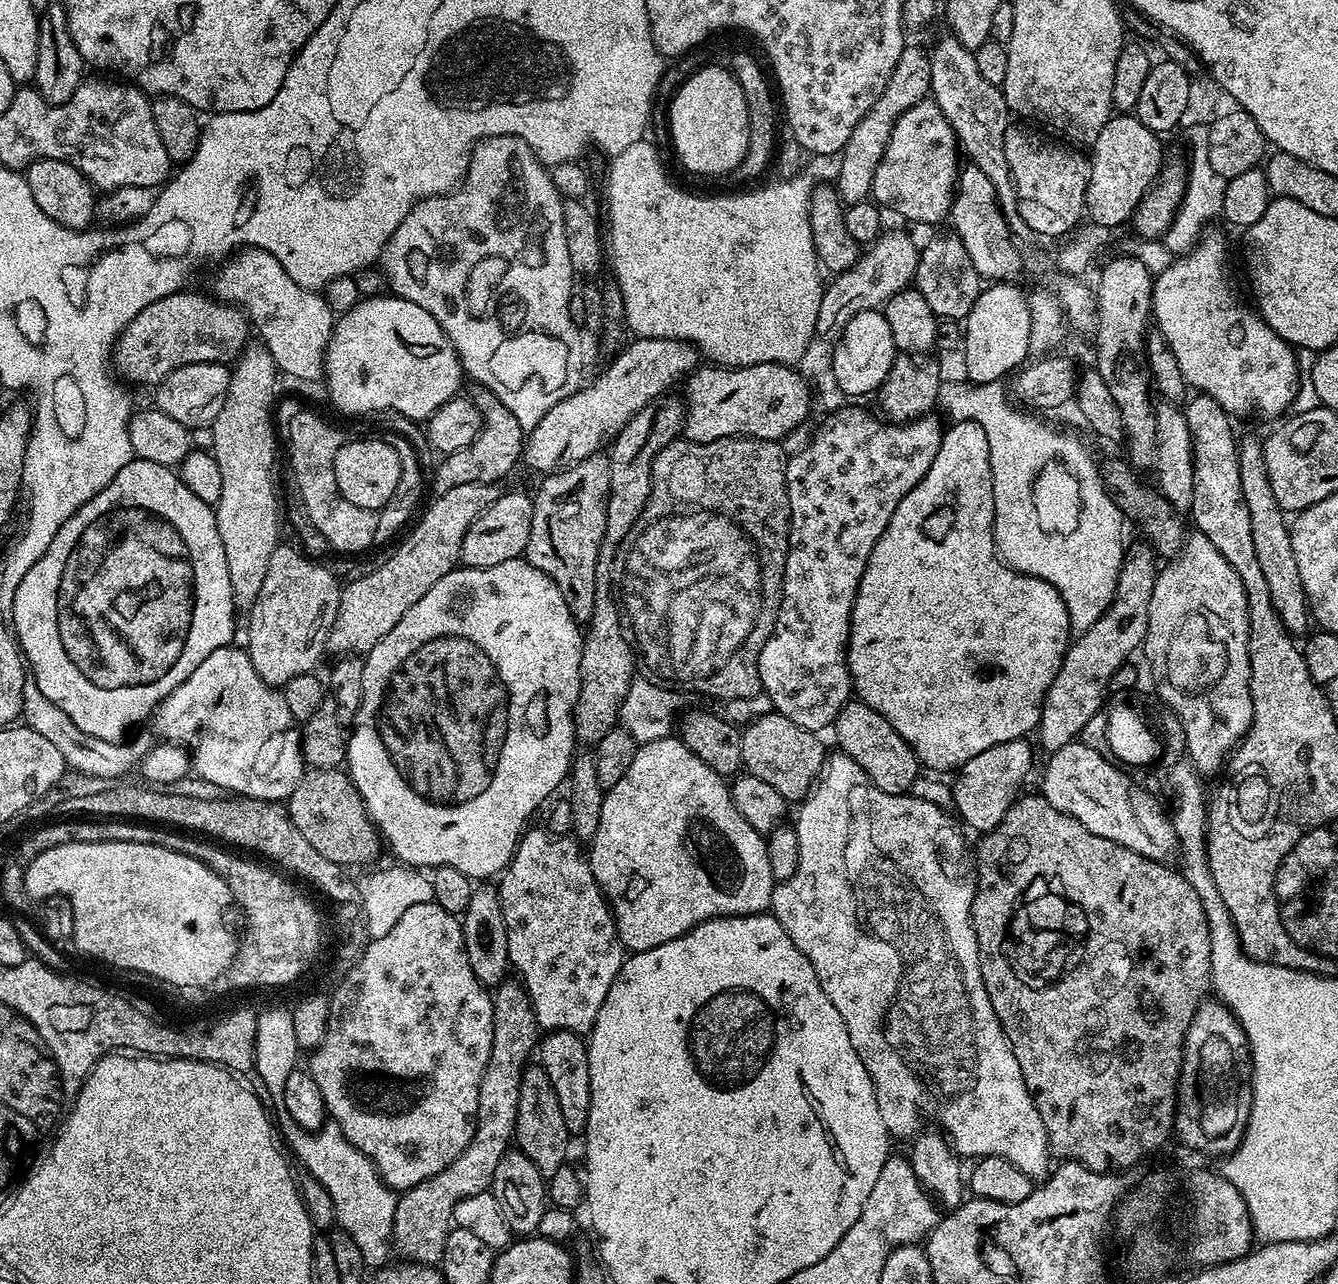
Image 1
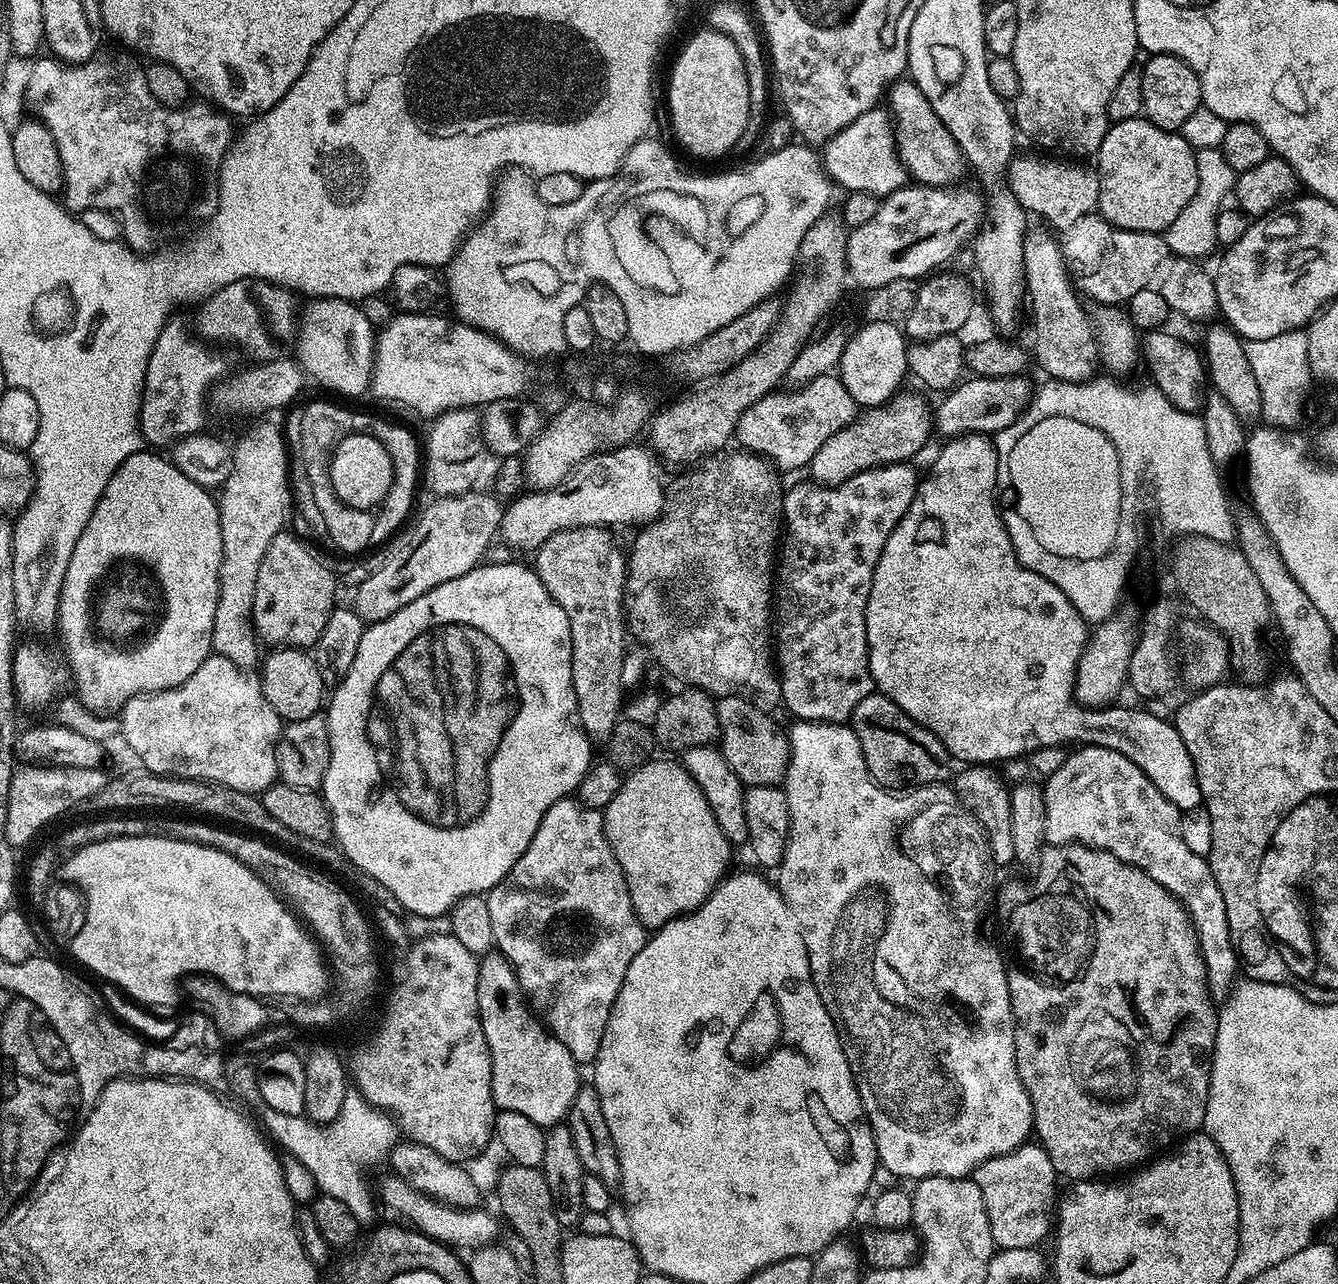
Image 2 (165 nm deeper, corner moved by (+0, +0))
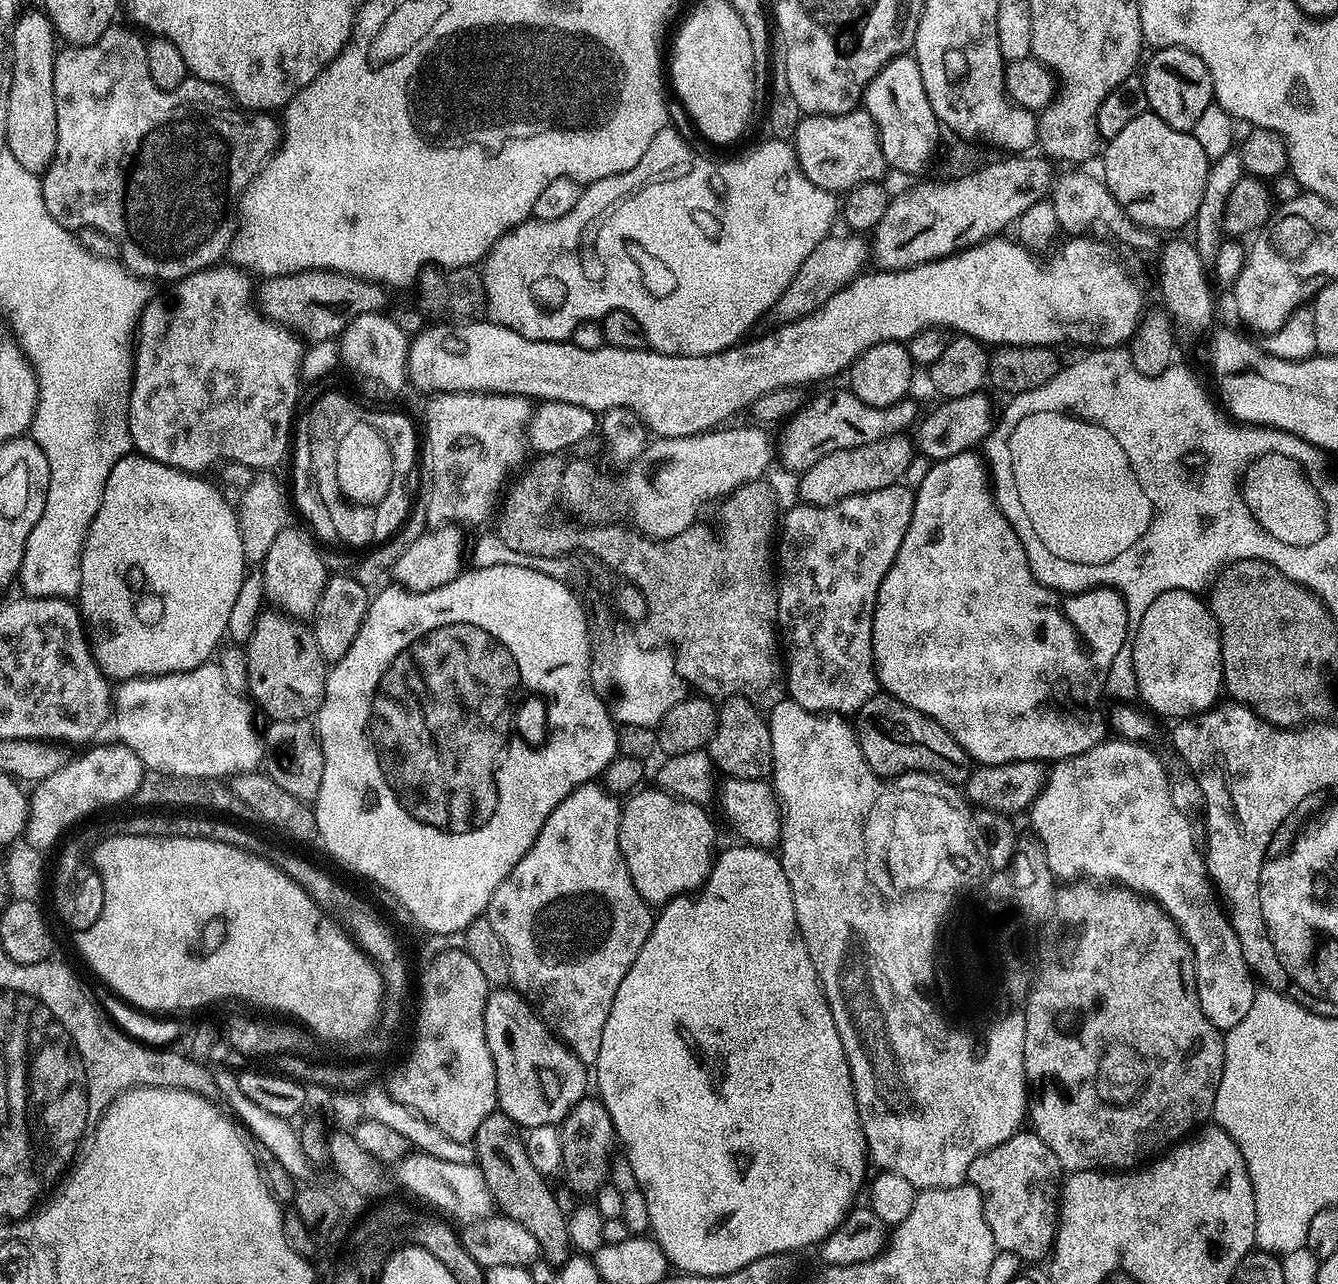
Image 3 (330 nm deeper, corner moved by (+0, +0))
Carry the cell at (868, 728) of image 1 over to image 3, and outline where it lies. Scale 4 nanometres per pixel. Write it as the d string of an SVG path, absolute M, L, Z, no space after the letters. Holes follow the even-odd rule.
M877 694L870 697L854 714L854 727L866 762L880 778L895 778L904 773L920 771L929 772L955 786L964 786L973 772L972 757L966 754L966 750L962 750L962 746L958 746L958 742L954 742L954 738L945 728L938 726L934 718L906 706L906 702L893 696Z

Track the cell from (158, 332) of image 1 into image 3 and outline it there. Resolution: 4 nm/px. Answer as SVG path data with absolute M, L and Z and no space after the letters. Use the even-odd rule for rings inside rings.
M329 268L291 272L288 276L265 279L263 283L265 284L260 292L258 290L259 299L260 296L264 299L263 311L273 320L297 330L312 342L339 337L354 318L371 312L384 312L384 303L388 300L387 294L384 293L387 292L385 285Z

